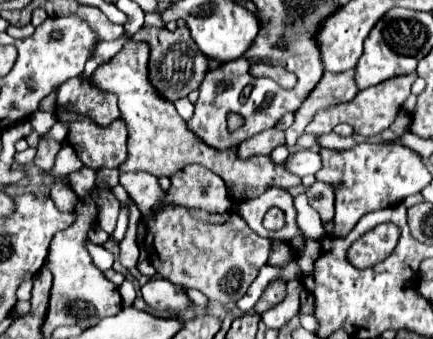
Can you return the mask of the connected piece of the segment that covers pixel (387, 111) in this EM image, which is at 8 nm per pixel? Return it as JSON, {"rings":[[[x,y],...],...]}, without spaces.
{"rings":[[[411,74],[411,76],[397,76],[393,80],[385,80],[385,84],[377,84],[373,88],[365,88],[351,102],[345,102],[345,104],[339,104],[339,106],[333,106],[333,108],[325,108],[325,110],[317,112],[317,116],[313,116],[313,120],[309,122],[309,126],[305,128],[305,132],[307,134],[327,134],[337,124],[347,122],[361,136],[367,136],[367,138],[369,136],[377,136],[385,128],[389,128],[393,124],[393,120],[397,118],[399,108],[403,106],[403,102],[411,94],[411,84],[413,84],[415,78],[417,78],[415,74]]]}

